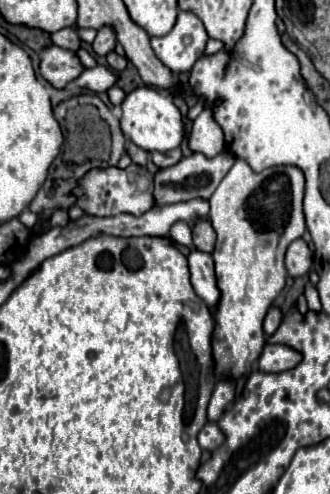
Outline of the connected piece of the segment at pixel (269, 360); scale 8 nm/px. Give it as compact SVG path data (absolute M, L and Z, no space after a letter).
M266 344L258 360L262 372L286 372L300 364L302 356L298 350L284 344Z

